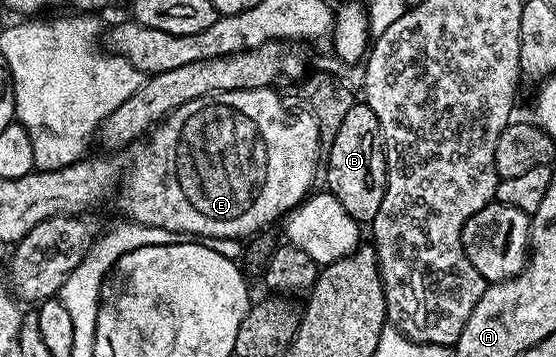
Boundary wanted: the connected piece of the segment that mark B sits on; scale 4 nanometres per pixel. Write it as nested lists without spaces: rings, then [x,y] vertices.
[[[355,104],[338,129],[333,147],[326,157],[329,168],[327,189],[343,204],[355,222],[371,223],[382,208],[382,196],[386,192],[388,165],[384,155],[384,137],[380,134],[378,116],[367,104]]]

